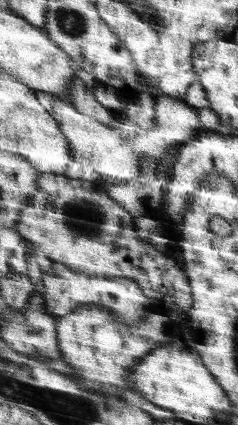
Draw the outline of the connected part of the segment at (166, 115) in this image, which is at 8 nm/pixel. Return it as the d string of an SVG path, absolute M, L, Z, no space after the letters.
M36 90L39 101L45 109L59 122L61 131L71 141L75 161L81 159L85 165L93 167L103 175L105 181L127 183L139 175L145 159L162 160L169 147L194 139L194 135L202 130L215 131L219 129L220 117L209 107L194 108L182 99L174 96L159 95L155 99L155 126L151 130L143 130L135 123L121 119L120 113L114 113L112 123L103 123L97 118L85 115L69 99L53 93Z

